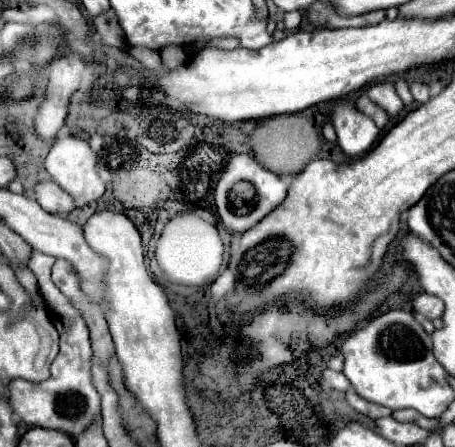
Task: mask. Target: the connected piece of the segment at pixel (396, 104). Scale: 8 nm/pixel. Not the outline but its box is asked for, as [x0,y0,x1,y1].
[367,82,403,116]

